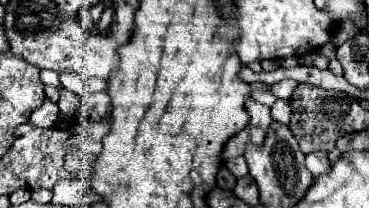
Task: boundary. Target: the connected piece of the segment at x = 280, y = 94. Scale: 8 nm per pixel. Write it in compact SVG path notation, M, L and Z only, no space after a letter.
M284 79L284 81L276 83L276 85L272 85L272 93L274 93L278 99L290 99L294 87L296 87L296 81L292 81L292 79Z

